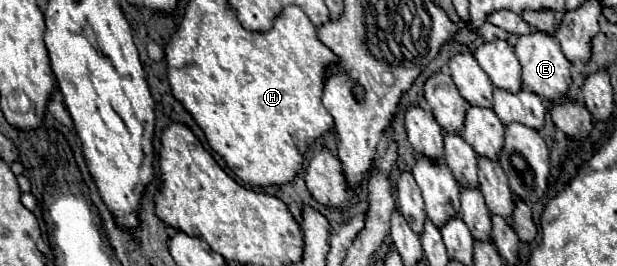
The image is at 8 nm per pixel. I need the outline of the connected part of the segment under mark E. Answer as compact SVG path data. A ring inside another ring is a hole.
M534 31L532 35L522 35L522 37L518 37L518 41L514 45L514 53L522 65L522 85L528 91L532 91L552 103L566 97L568 87L572 83L570 63L564 57L564 53L560 51L560 43L556 43L554 37L540 33L540 31Z

